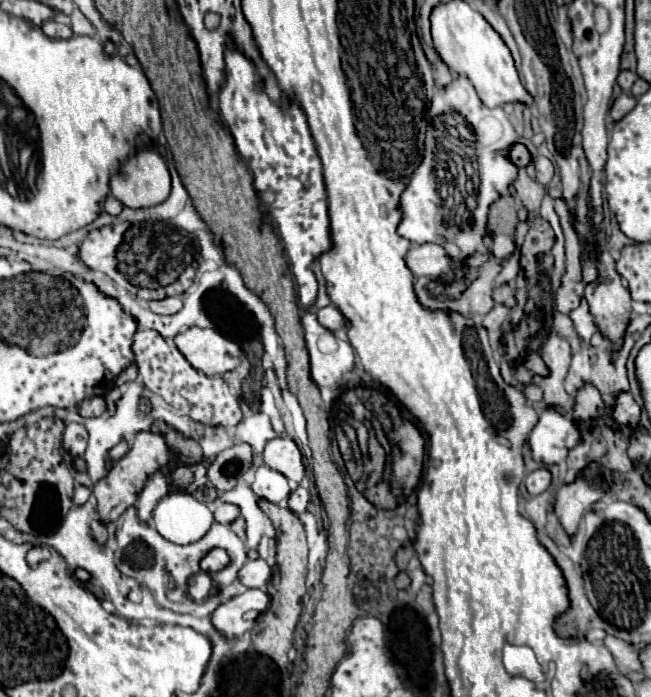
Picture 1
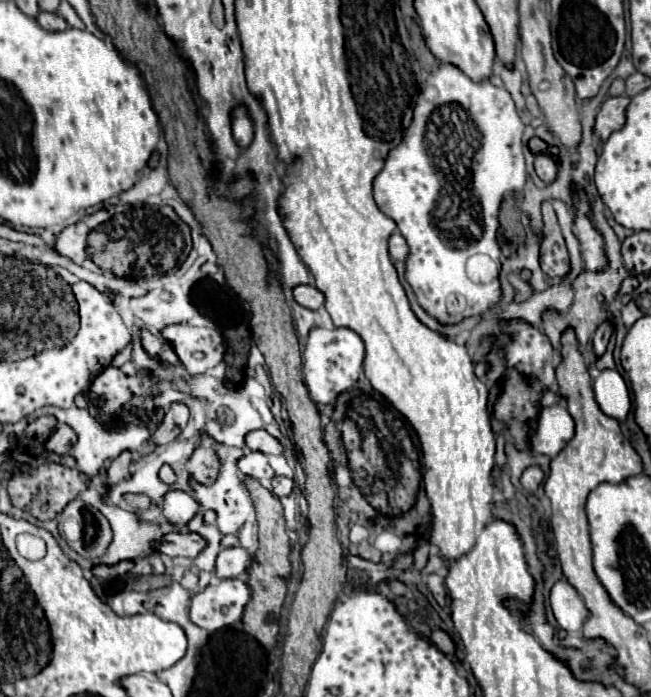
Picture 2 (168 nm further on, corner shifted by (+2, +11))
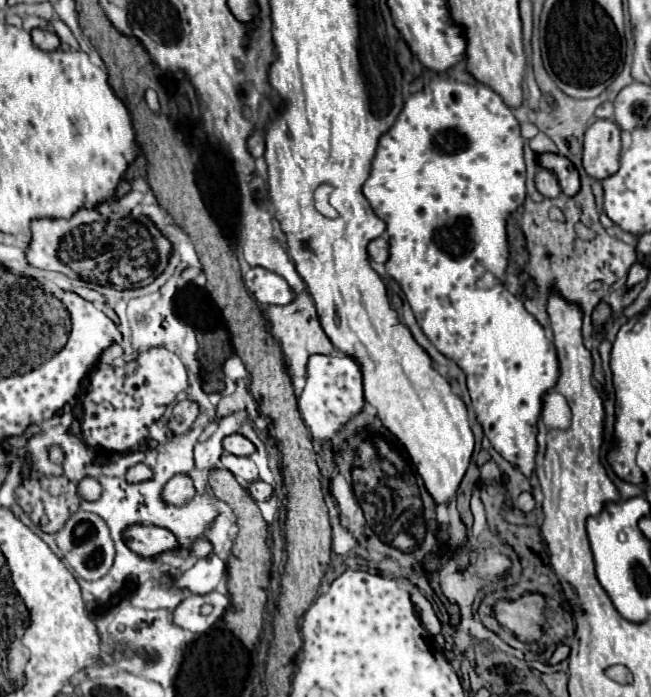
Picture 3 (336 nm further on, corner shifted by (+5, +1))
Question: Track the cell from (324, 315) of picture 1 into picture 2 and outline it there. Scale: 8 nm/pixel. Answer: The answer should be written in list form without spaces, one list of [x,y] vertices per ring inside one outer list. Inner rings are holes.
[[[295,285],[291,293],[293,293],[293,299],[307,309],[319,309],[325,301],[323,293],[315,285]]]

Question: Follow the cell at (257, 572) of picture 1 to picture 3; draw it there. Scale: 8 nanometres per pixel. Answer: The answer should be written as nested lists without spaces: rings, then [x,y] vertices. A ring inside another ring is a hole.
[[[208,555],[198,559],[186,573],[182,573],[174,585],[188,587],[196,595],[206,595],[218,587],[220,581],[226,579],[226,563],[218,559],[218,555]]]

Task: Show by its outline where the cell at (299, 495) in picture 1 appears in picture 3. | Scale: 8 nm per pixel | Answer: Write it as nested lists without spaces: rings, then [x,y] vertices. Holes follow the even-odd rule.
[[[264,481],[252,483],[252,487],[250,487],[248,491],[250,491],[250,495],[252,495],[254,501],[270,501],[272,495],[274,495],[272,485],[268,485],[268,483],[264,483]]]

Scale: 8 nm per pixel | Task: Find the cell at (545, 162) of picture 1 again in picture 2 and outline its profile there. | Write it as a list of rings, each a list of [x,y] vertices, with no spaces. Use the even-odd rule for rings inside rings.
[[[537,155],[535,157],[535,173],[543,183],[553,183],[557,177],[557,163],[549,155]]]

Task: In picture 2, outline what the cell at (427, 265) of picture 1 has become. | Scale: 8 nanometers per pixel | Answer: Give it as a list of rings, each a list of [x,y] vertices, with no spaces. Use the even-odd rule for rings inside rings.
[[[395,231],[395,233],[389,237],[389,255],[391,255],[391,259],[403,261],[403,259],[407,257],[407,253],[409,253],[409,247],[405,245],[405,239],[401,237],[399,231]]]

